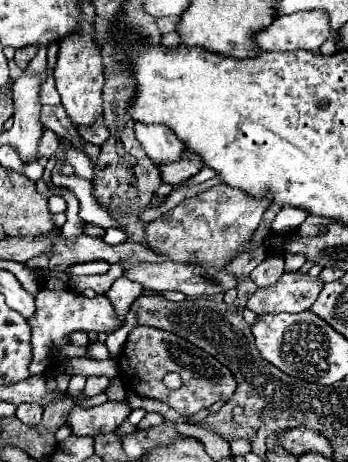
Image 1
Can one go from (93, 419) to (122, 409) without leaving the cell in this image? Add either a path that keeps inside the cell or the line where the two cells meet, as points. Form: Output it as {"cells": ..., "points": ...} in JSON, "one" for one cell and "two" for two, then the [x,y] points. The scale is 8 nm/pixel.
{"cells":"one","points":[[106,412]]}

